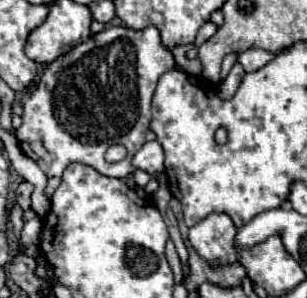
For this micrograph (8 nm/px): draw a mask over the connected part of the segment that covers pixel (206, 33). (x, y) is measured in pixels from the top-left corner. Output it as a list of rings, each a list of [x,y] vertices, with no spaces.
[[[205,22],[205,24],[203,24],[203,28],[201,28],[201,30],[199,30],[199,34],[197,34],[197,40],[195,40],[195,50],[197,50],[203,42],[207,42],[207,40],[209,40],[215,32],[217,32],[217,26],[215,26],[213,22]]]

